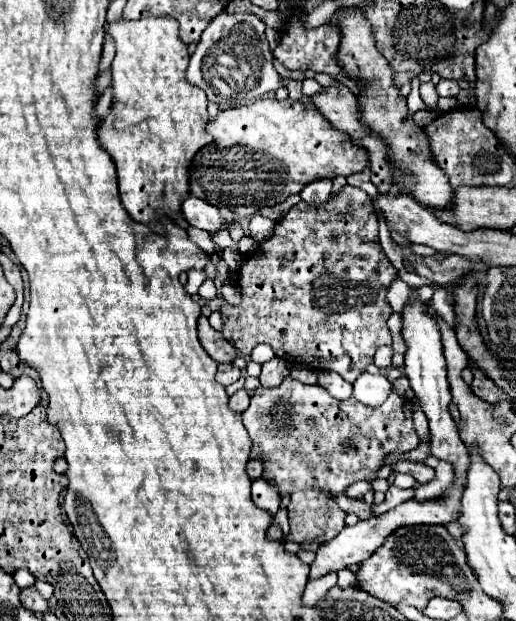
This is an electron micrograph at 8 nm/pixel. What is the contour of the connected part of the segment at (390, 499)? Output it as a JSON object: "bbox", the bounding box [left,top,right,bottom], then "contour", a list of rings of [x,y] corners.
{"bbox":[374,483,414,515],"contour":[[[392,483],[392,485],[388,487],[388,491],[386,491],[386,501],[380,503],[378,507],[374,507],[374,515],[386,513],[386,511],[390,511],[394,505],[400,505],[400,503],[412,499],[412,497],[414,497],[414,489],[400,489],[400,487],[396,487],[396,485]]]}

